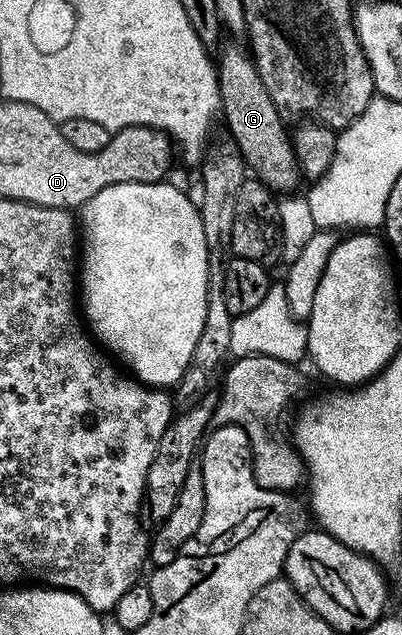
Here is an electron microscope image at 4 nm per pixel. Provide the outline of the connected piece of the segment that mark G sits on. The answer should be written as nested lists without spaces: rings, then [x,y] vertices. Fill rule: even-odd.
[[[231,41],[227,48],[224,46],[217,55],[217,74],[219,77],[219,105],[221,119],[227,122],[226,133],[239,150],[240,157],[253,172],[254,178],[271,188],[272,192],[291,191],[301,183],[299,162],[291,144],[289,129],[283,125],[284,116],[273,105],[265,85],[255,68],[244,44]],[[223,51],[223,52],[222,52]],[[255,170],[255,171],[253,171]]]

